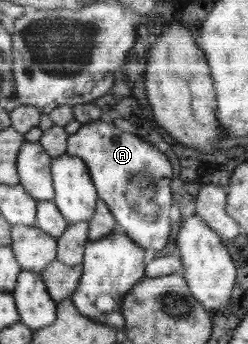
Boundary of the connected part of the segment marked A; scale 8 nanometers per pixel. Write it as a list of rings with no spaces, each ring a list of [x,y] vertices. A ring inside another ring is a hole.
[[[104,119],[81,124],[67,140],[67,155],[80,157],[88,168],[99,198],[117,221],[118,230],[135,240],[140,247],[162,249],[170,237],[170,179],[172,167],[164,153],[148,141],[118,129]]]

